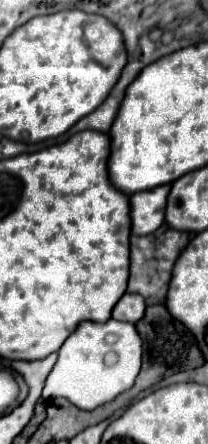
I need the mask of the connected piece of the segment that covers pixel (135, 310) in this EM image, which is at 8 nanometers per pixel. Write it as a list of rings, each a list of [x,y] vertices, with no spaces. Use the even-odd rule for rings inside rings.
[[[123,294],[121,300],[113,308],[113,318],[123,320],[123,322],[139,322],[145,314],[145,300],[137,294]]]

